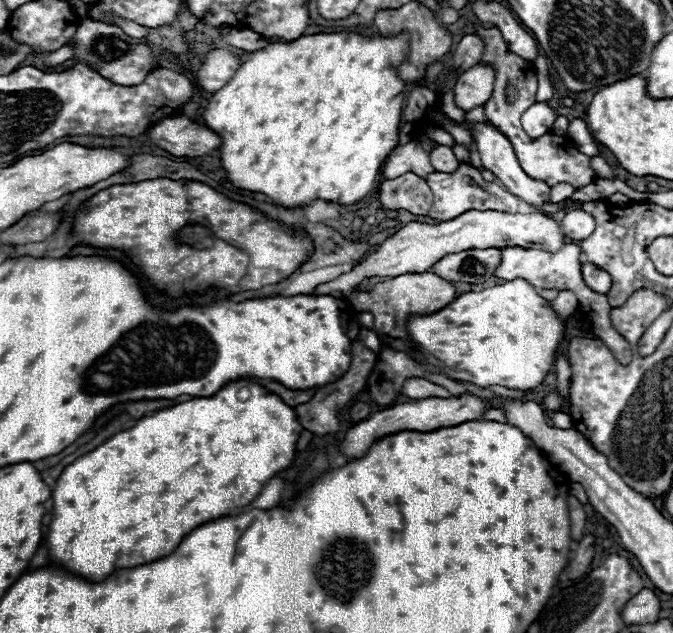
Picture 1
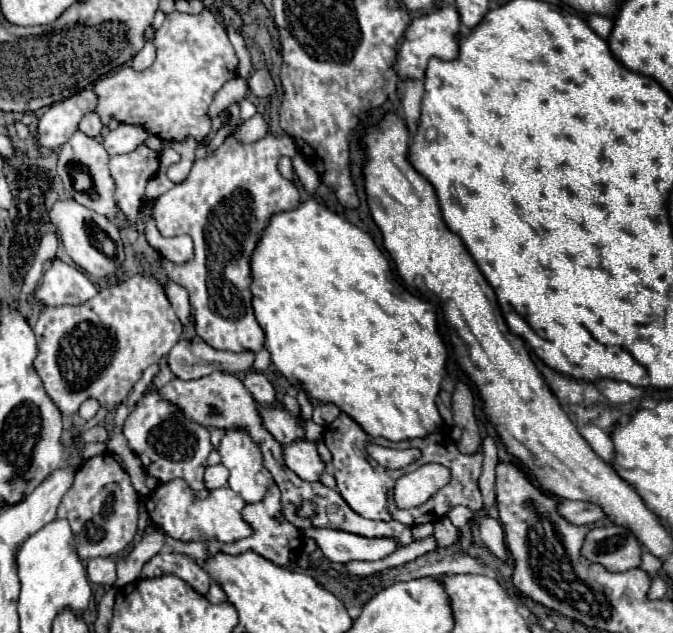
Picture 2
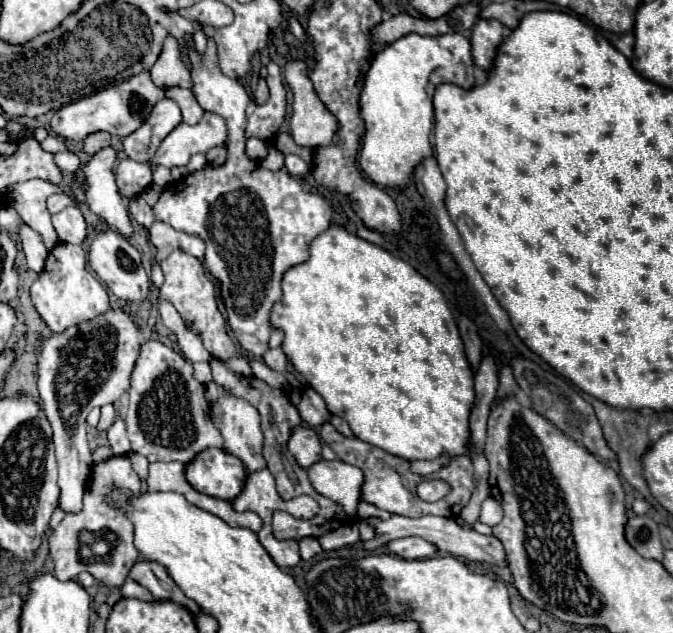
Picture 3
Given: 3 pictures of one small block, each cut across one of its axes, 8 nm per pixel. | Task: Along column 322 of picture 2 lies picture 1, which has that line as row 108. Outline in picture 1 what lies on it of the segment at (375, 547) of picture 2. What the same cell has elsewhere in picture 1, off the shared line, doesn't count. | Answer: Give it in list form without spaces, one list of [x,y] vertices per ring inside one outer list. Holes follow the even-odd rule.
[[[536,102],[522,114],[522,128],[530,138],[544,136],[552,130],[556,116],[558,114],[554,112],[554,108],[550,108],[546,102]]]

